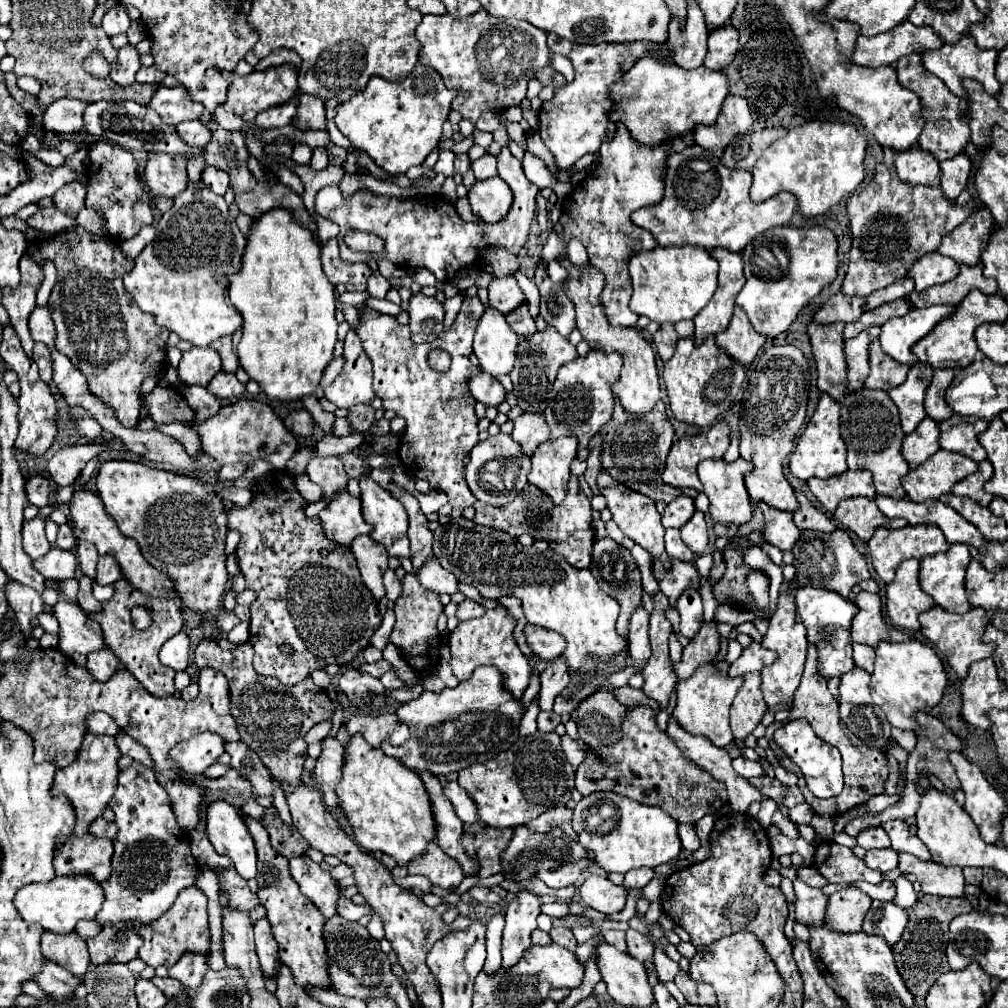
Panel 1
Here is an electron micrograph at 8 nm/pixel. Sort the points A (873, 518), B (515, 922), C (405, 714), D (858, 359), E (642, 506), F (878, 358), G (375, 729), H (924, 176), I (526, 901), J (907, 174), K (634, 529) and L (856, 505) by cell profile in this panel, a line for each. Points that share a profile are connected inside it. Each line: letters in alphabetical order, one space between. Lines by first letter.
A L
B I
C
D
E K
F
G
H J

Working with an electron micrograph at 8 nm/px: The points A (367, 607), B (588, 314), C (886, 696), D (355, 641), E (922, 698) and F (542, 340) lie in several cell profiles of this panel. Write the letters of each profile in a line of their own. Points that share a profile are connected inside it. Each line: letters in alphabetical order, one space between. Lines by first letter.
A D
B
C E
F

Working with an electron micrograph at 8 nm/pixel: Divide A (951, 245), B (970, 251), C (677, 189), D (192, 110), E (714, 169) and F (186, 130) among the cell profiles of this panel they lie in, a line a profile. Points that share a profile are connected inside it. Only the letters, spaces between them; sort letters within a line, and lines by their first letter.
A B
C E
D
F

